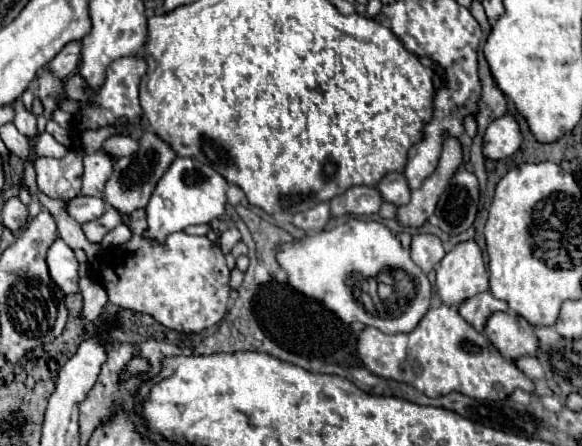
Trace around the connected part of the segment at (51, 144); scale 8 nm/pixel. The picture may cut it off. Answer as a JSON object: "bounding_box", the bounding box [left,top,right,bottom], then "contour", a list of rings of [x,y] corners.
{"bounding_box":[37,134,69,158],"contour":[[[41,134],[37,138],[37,156],[53,156],[53,158],[63,158],[69,152],[69,146],[57,142],[51,134]]]}

